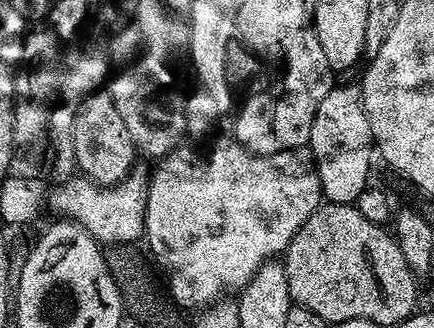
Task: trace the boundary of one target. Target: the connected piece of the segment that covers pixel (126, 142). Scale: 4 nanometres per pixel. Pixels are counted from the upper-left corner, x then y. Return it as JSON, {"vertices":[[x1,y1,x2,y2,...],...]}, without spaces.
{"vertices":[[108,90,96,91,83,105,79,105,79,113,75,113,75,161,78,172,84,178,97,183,101,187,114,187,129,176,135,166,135,148,131,133,127,133,127,125,119,109,115,109,115,100,109,96]]}

